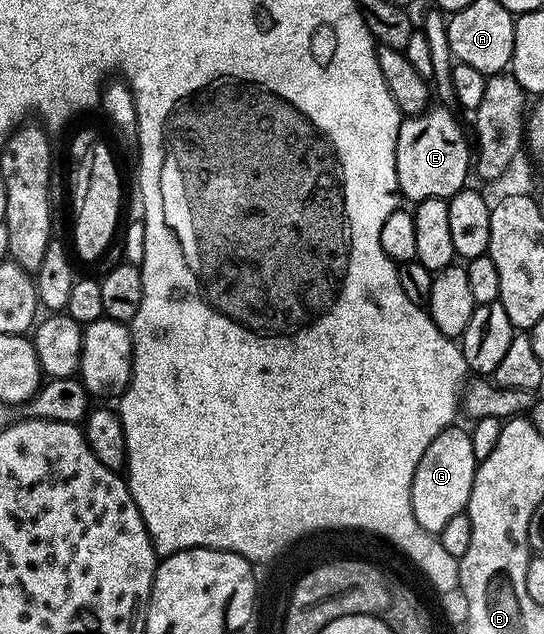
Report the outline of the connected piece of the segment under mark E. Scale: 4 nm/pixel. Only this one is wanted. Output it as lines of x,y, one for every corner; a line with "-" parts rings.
431,106
426,112
417,116
406,117
399,125
397,146
395,147
395,165
397,166
397,182
404,201
418,202
421,200
447,200
455,196
468,183
467,171
473,168
473,148
469,136
463,133
457,117
447,106

